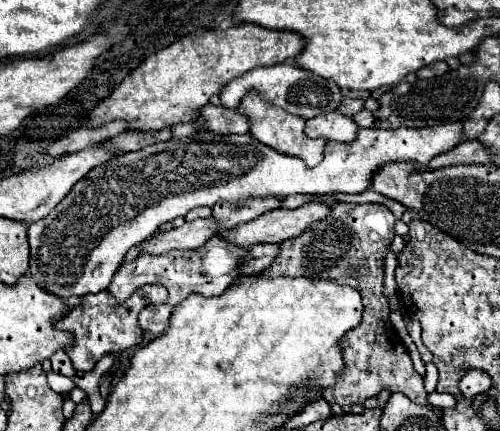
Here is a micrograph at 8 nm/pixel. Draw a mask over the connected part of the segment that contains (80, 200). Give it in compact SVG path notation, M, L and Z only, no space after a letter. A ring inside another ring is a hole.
M460 123L422 127L422 129L394 129L394 131L360 129L356 141L352 143L328 141L324 149L324 159L316 167L306 167L306 163L300 157L272 151L272 147L256 143L252 135L212 135L210 131L198 131L194 137L154 143L140 151L124 153L120 157L110 159L104 165L98 165L84 179L80 179L80 183L76 183L72 191L44 219L28 227L30 273L42 289L60 295L62 299L68 299L72 295L84 297L90 293L100 293L108 289L112 275L122 265L122 259L130 247L154 235L160 225L170 223L176 217L184 217L194 207L204 207L204 205L212 207L216 203L246 205L250 199L266 199L266 197L284 199L288 195L298 195L298 193L308 193L308 195L328 195L334 191L362 193L368 189L372 173L378 171L380 165L402 159L428 165L430 159L450 151L460 141L462 141ZM224 139L248 139L248 143L230 143Z

